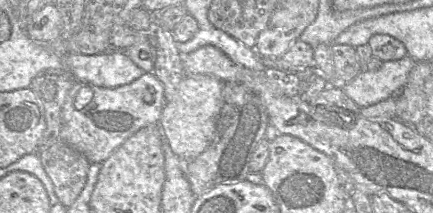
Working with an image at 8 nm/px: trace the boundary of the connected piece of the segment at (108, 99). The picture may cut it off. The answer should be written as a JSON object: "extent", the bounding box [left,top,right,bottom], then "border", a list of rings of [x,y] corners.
{"extent":[59,72,164,163],"border":[[[152,72],[115,88],[76,81],[62,108],[59,140],[81,152],[90,163],[103,163],[138,130],[158,125],[164,105],[164,88]]]}

